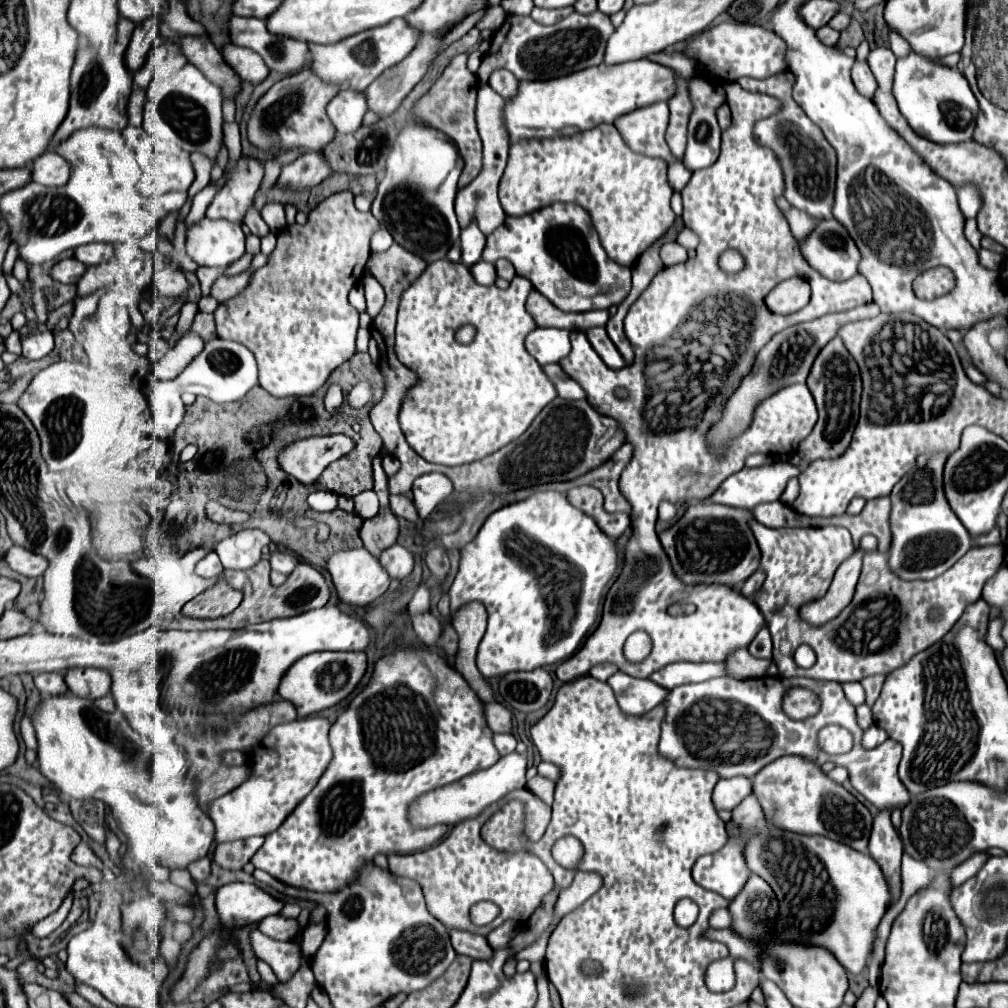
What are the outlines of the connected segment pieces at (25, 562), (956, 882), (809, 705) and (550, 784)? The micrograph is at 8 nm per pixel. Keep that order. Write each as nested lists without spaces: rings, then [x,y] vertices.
[[[12,546],[6,552],[6,562],[12,570],[16,570],[24,576],[32,576],[32,578],[42,576],[44,570],[48,568],[48,560],[44,560],[44,556],[28,552],[26,548],[20,548],[20,546]]]
[[[978,852],[978,854],[970,856],[964,864],[956,866],[952,870],[952,886],[960,886],[960,884],[964,884],[964,880],[976,876],[976,872],[984,866],[984,860],[988,860],[988,858],[990,858],[988,852]]]
[[[790,688],[782,700],[782,710],[794,720],[804,720],[820,710],[820,700],[808,688]]]
[[[540,775],[530,778],[526,782],[526,788],[533,794],[536,794],[540,800],[551,806],[554,801],[555,782],[548,780]]]

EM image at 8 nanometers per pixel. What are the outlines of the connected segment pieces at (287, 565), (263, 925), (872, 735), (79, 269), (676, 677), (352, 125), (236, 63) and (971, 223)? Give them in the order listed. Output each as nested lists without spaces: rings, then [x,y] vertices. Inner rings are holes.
[[[274,552],[272,558],[270,558],[270,562],[272,562],[274,570],[286,572],[286,574],[290,572],[290,568],[294,568],[298,564],[298,560],[294,556],[288,556],[288,552]]]
[[[274,914],[260,922],[260,930],[274,940],[290,940],[300,932],[300,926],[294,918],[284,918],[282,914]]]
[[[872,726],[872,728],[868,728],[868,730],[864,732],[864,736],[862,736],[862,746],[864,746],[864,748],[876,748],[876,746],[882,744],[886,738],[888,738],[888,736],[886,736],[886,732],[884,732],[882,728]]]
[[[68,258],[68,260],[62,260],[58,264],[54,264],[50,268],[50,276],[52,280],[56,282],[62,282],[62,284],[74,284],[78,282],[78,278],[84,274],[86,266],[74,258]]]
[[[674,662],[668,664],[664,668],[660,668],[658,672],[654,672],[650,676],[650,680],[654,680],[656,684],[672,690],[680,684],[694,684],[694,682],[704,682],[716,676],[726,676],[724,670],[724,662]]]
[[[342,90],[328,104],[328,116],[338,132],[354,132],[356,128],[360,128],[366,112],[368,104],[364,100],[364,92],[356,90]]]
[[[226,44],[222,48],[222,58],[244,82],[262,82],[268,76],[268,66],[262,56],[250,48],[238,48],[236,44]]]
[[[972,218],[972,220],[966,220],[966,238],[968,238],[968,242],[978,250],[980,248],[980,238],[982,238],[982,234],[980,234],[980,230],[976,228],[976,220]]]

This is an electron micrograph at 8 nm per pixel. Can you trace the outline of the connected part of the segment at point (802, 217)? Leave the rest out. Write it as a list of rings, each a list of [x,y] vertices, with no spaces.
[[[790,208],[788,212],[782,212],[782,214],[788,220],[790,230],[792,230],[792,234],[794,234],[796,240],[806,238],[810,234],[810,230],[814,228],[814,224],[816,224],[814,218],[810,218],[806,212],[800,212],[798,208]]]

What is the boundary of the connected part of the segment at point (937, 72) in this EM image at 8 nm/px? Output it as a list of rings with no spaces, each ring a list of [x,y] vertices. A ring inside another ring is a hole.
[[[912,52],[896,62],[894,96],[900,112],[920,136],[936,144],[956,144],[972,138],[978,116],[978,100],[956,68],[946,68]]]

